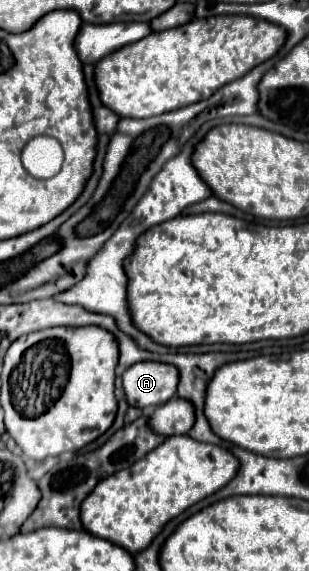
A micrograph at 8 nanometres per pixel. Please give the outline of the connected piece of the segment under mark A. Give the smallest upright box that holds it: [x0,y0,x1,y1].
[123,361,179,407]

